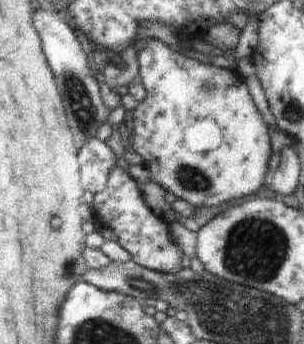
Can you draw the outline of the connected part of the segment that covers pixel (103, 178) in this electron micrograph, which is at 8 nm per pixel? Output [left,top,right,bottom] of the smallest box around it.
[78,137,116,193]

